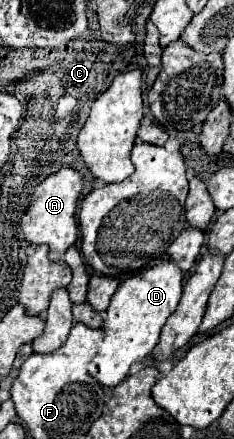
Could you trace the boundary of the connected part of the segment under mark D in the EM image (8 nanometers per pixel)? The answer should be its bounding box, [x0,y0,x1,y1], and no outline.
[89,259,183,387]

